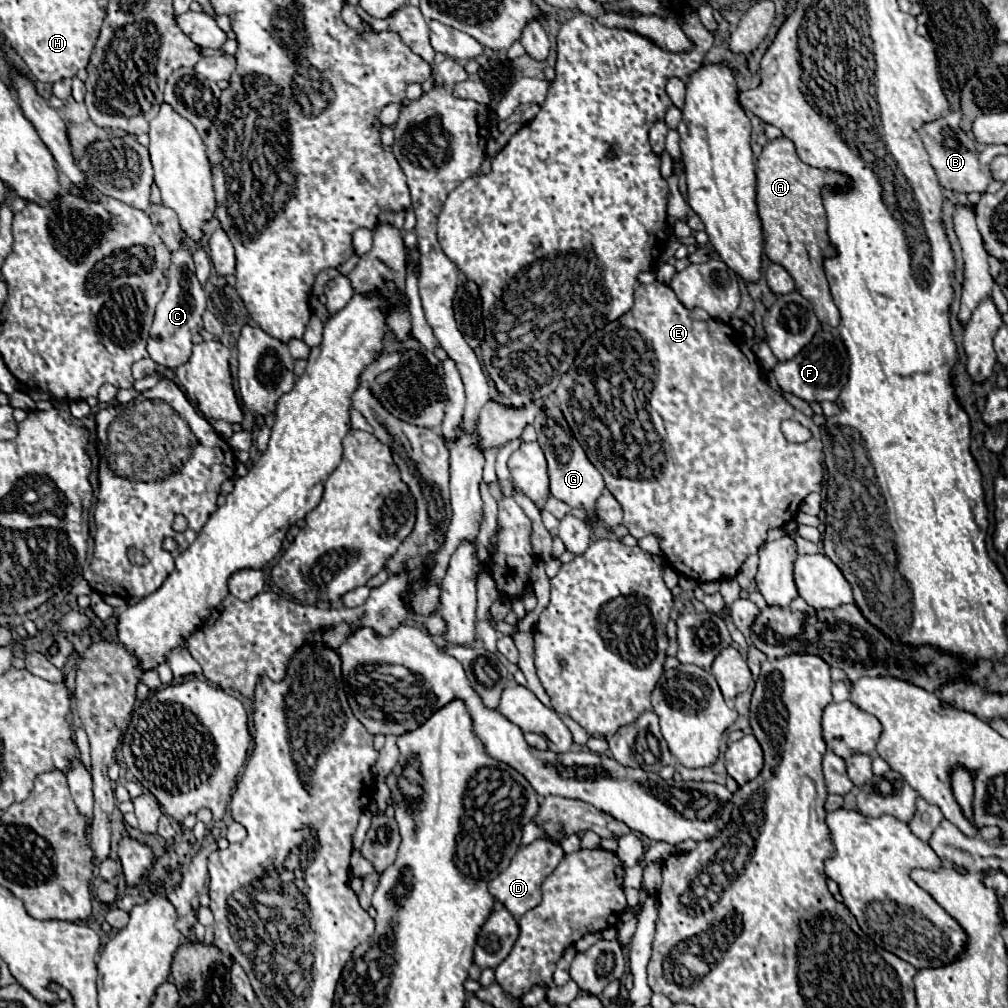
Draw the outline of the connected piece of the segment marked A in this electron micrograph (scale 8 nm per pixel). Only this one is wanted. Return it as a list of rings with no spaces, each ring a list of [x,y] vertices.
[[[787,138],[771,140],[759,160],[757,160],[757,208],[763,226],[765,238],[765,254],[771,262],[781,264],[791,278],[795,280],[795,290],[807,298],[815,310],[819,322],[829,326],[839,326],[839,310],[831,298],[823,262],[825,258],[835,256],[835,248],[831,246],[827,234],[827,216],[823,208],[821,190],[831,186],[835,190],[843,190],[851,186],[847,182],[847,174],[839,174],[835,170],[821,170],[805,164],[797,152],[795,144]]]

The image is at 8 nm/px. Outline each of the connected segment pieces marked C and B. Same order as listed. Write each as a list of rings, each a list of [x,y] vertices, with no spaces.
[[[185,242],[179,246],[179,250],[171,252],[171,266],[167,268],[165,278],[167,278],[167,290],[155,308],[155,320],[149,330],[147,350],[153,362],[169,370],[175,370],[179,364],[191,358],[191,348],[193,348],[191,338],[193,338],[193,332],[203,330],[201,316],[205,312],[205,302],[207,302],[207,296],[195,276],[193,258]]]
[[[961,112],[945,114],[943,118],[937,118],[935,122],[927,122],[927,126],[921,126],[919,136],[925,144],[925,150],[929,152],[931,166],[933,166],[937,180],[943,188],[953,190],[953,192],[963,192],[963,194],[985,192],[989,182],[993,182],[991,170],[989,170],[989,166],[979,164],[975,140],[959,128],[959,120],[961,120]]]

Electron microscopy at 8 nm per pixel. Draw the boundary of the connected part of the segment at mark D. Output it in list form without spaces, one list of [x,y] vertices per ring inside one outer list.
[[[537,838],[535,842],[521,846],[511,858],[507,870],[503,870],[495,880],[489,882],[489,892],[519,920],[527,910],[541,902],[541,884],[557,868],[563,858],[563,848],[555,846],[549,838]]]

